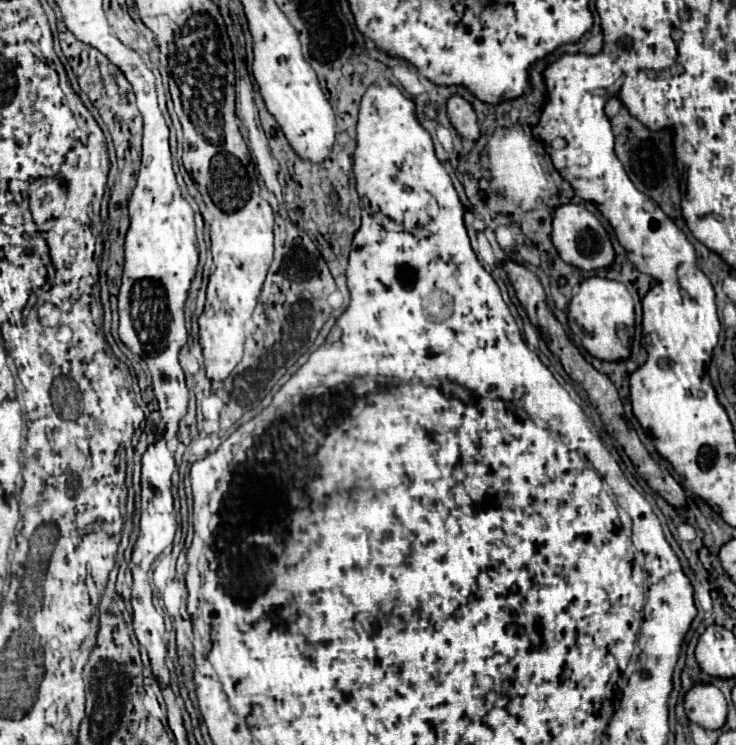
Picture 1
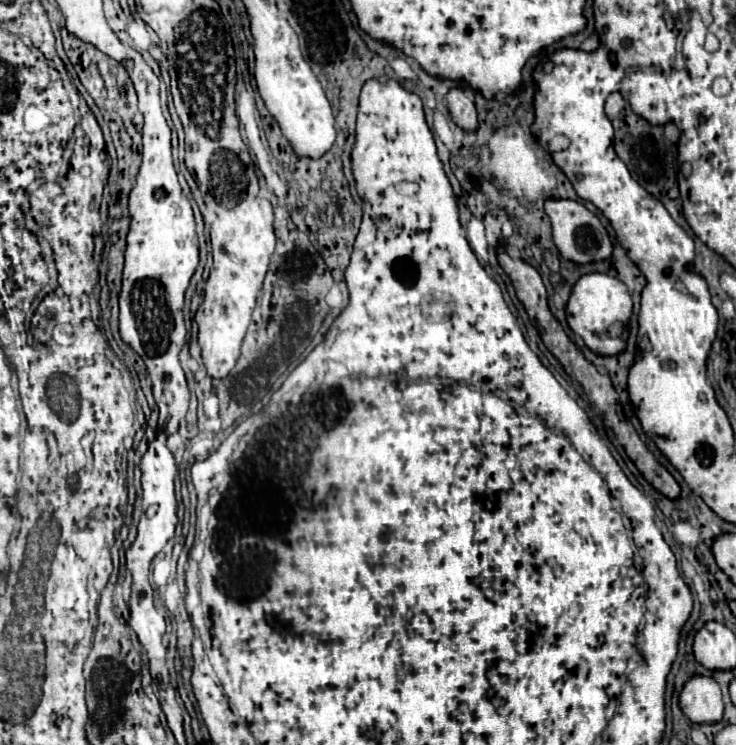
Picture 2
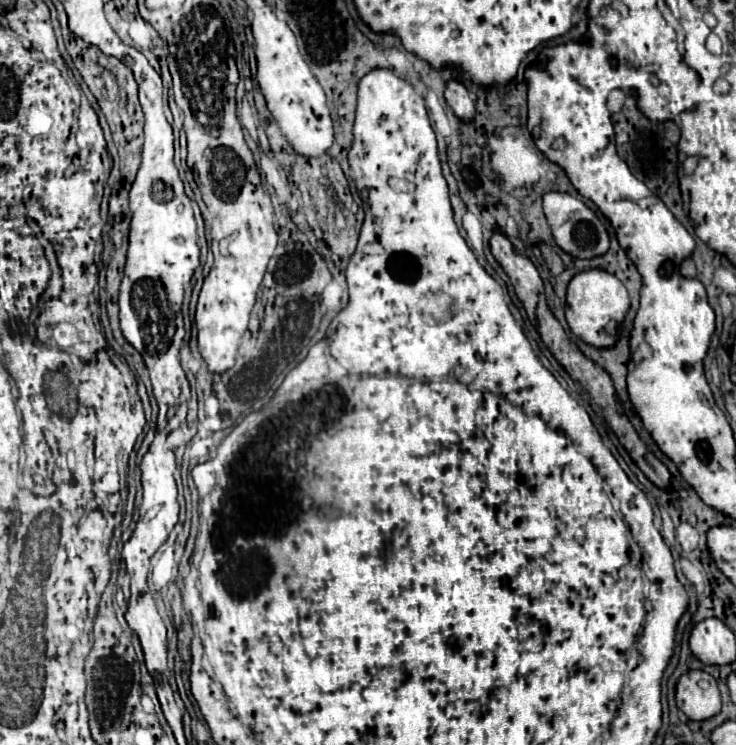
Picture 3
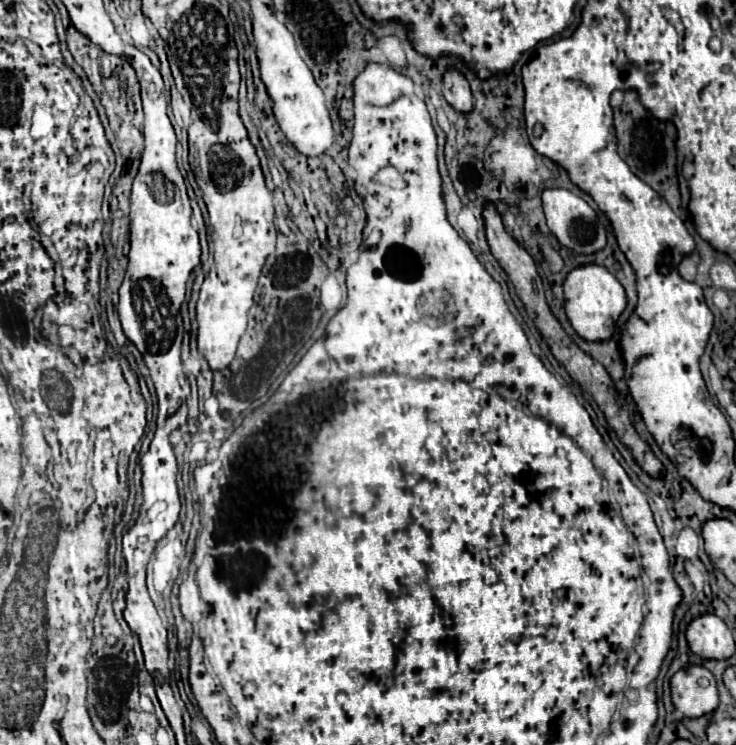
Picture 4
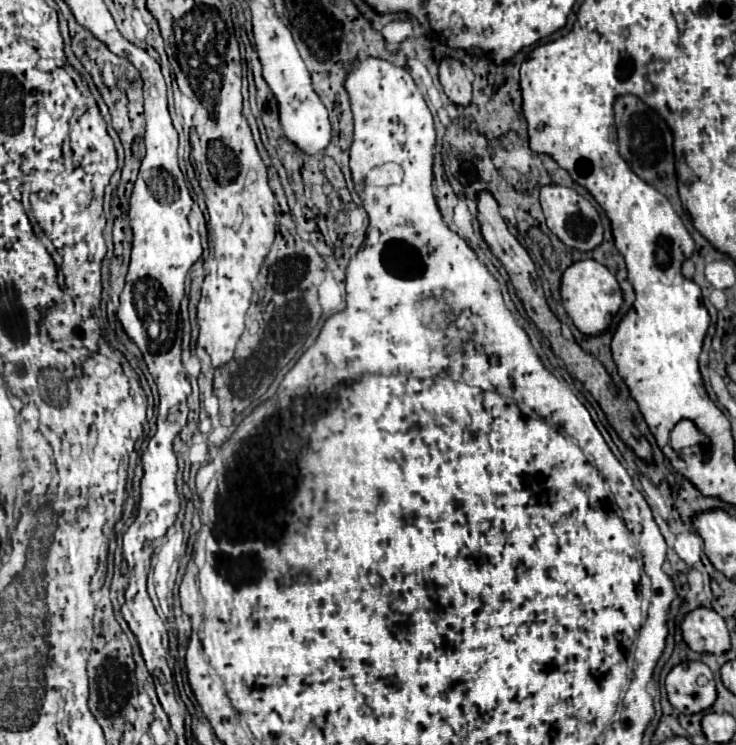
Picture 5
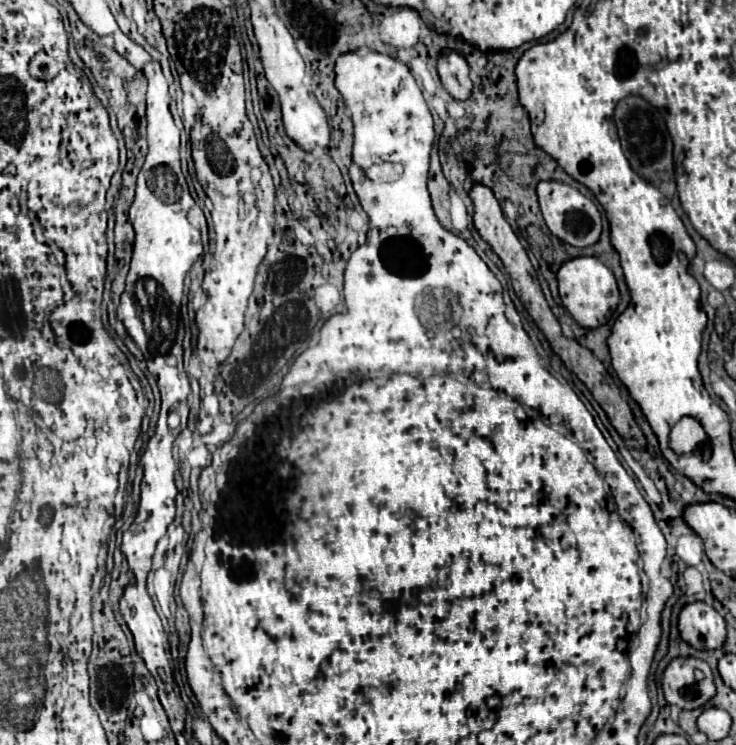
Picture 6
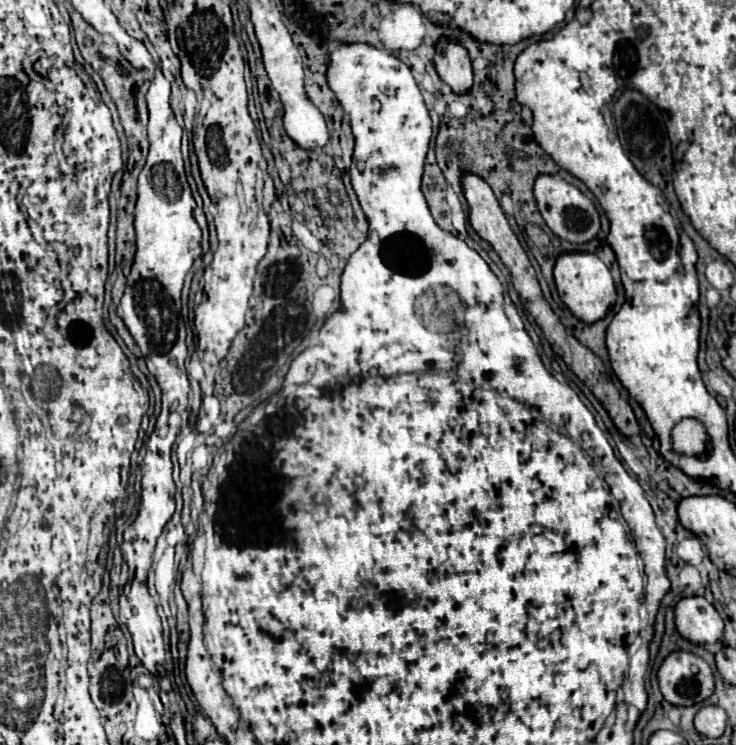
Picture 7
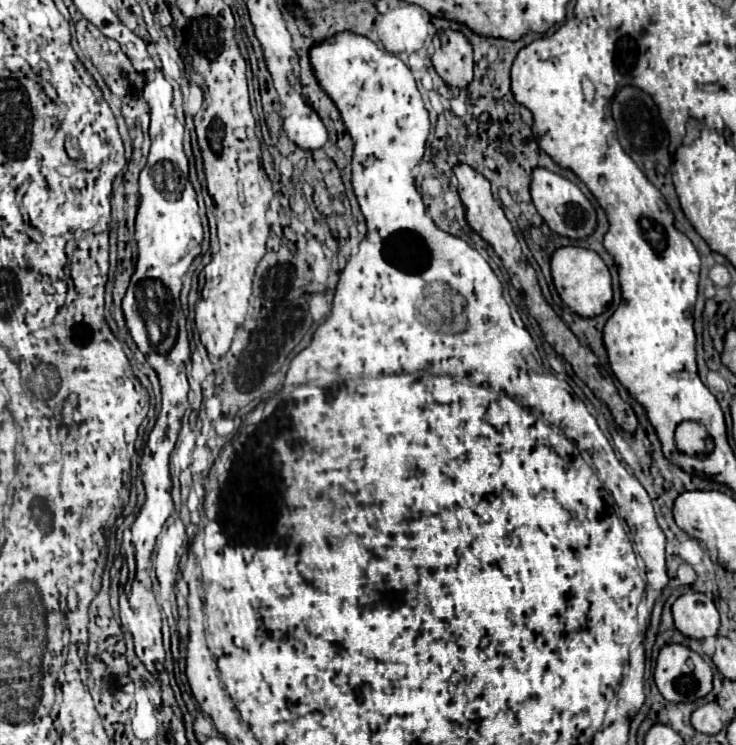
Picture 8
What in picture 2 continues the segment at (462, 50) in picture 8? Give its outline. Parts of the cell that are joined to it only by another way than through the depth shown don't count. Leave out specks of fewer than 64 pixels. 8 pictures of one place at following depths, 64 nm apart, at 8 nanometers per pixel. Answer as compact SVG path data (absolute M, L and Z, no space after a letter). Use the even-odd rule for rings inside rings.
M452 88L448 92L446 100L448 100L448 112L450 112L454 124L466 132L474 132L478 128L474 102L460 88Z

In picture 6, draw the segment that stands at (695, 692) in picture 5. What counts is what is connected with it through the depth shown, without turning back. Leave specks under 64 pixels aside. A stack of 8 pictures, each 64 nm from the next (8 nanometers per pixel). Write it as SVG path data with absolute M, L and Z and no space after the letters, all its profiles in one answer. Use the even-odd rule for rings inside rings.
M676 658L668 664L662 678L662 690L668 704L680 710L704 706L716 694L712 670L698 658Z

